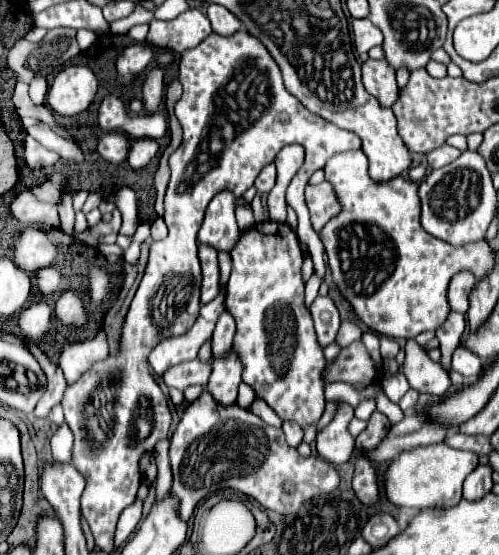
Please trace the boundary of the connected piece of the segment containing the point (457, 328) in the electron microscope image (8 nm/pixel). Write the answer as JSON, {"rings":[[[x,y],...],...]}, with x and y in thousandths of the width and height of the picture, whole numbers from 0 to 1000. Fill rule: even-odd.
{"rings":[[[906,562],[906,566],[898,569],[898,577],[890,580],[890,587],[882,587],[882,595],[874,595],[874,609],[882,613],[882,631],[886,631],[886,649],[882,649],[882,656],[886,656],[894,667],[902,667],[906,631],[914,631],[914,623],[922,620],[926,602],[930,602],[930,591],[934,591],[930,566]]]}

